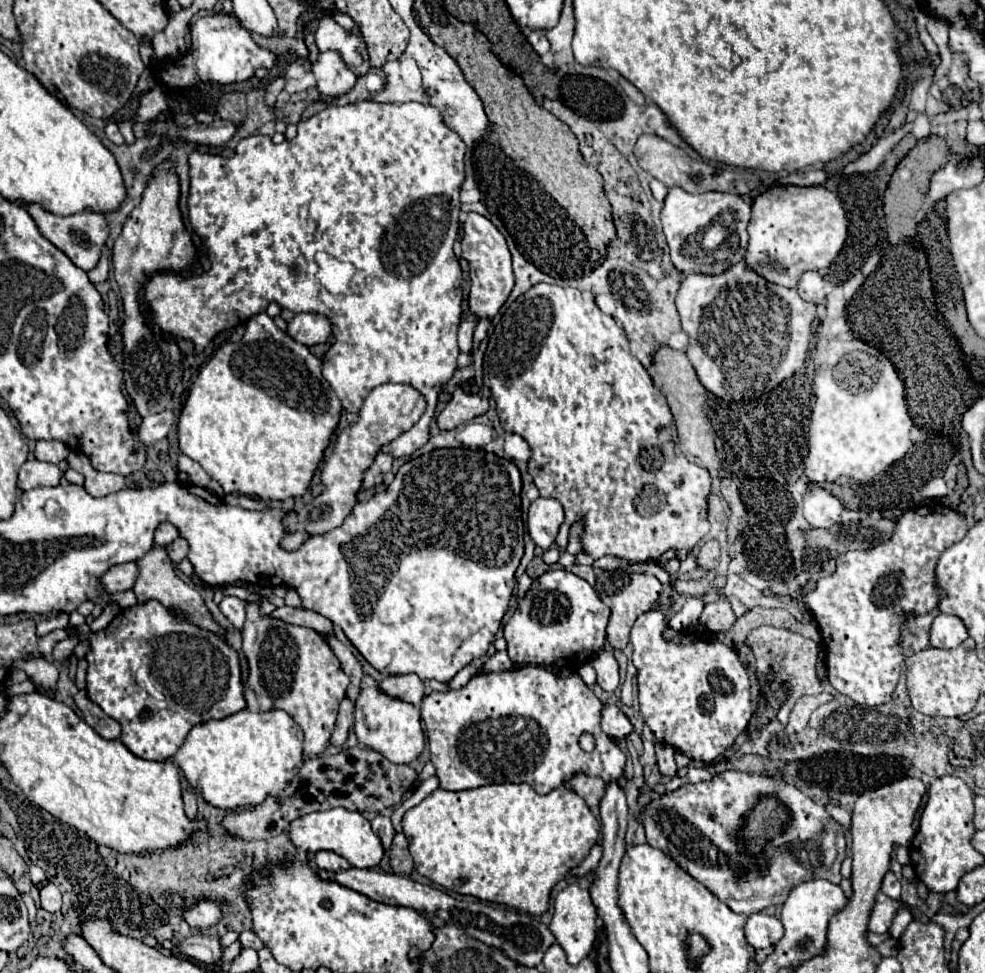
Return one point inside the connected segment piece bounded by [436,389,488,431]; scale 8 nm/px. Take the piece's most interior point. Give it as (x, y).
(463, 408)

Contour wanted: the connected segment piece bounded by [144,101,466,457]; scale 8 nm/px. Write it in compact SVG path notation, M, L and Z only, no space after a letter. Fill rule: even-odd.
M358 101L350 105L330 105L324 111L316 113L314 117L298 123L298 135L294 139L286 139L280 145L276 145L268 135L252 135L248 139L242 139L236 147L236 153L232 157L220 157L220 155L208 155L194 151L190 155L190 197L188 197L188 219L190 225L196 229L196 233L202 237L208 259L210 259L210 271L202 275L178 275L178 273L158 273L152 275L144 297L150 305L152 317L160 325L162 331L172 333L174 337L190 339L196 347L196 353L200 353L208 341L218 335L220 331L238 327L240 323L246 323L250 317L264 313L270 303L278 303L282 309L290 309L292 313L320 313L326 315L332 321L334 327L334 345L326 353L326 369L322 369L324 379L330 383L330 387L336 391L338 399L342 401L342 407L346 411L358 413L364 397L378 385L384 383L404 383L412 385L418 393L424 395L428 407L420 421L406 433L402 433L392 445L386 445L382 451L392 453L394 457L410 457L416 449L426 445L430 439L428 425L432 421L434 409L438 405L438 393L440 387L452 379L456 367L458 367L458 327L462 323L462 271L458 265L458 259L454 257L452 245L458 235L460 227L460 187L464 183L464 153L466 145L460 139L458 133L448 129L442 121L442 115L436 107L424 105L424 103L372 103L372 101ZM316 251L326 251L334 255L338 261L350 261L356 267L356 275L350 281L350 293L348 295L332 295L328 293L316 273L318 263L314 259Z

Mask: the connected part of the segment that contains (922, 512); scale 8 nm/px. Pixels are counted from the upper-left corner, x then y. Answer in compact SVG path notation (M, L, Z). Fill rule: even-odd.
M944 505L916 507L904 511L898 517L894 535L888 541L866 551L848 551L844 555L838 555L836 573L820 579L816 583L816 589L804 597L806 607L812 609L814 619L818 621L818 627L822 631L824 645L828 651L828 679L836 691L866 707L876 707L890 701L890 695L894 693L898 683L900 667L904 663L902 647L898 645L898 627L908 619L908 615L924 615L938 607L940 589L934 583L936 563L950 545L964 539L966 531L966 517L954 509L948 509Z

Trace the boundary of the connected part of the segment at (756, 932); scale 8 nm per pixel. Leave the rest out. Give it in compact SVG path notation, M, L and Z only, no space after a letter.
M754 913L748 917L748 923L744 927L744 935L746 935L746 941L754 949L766 949L770 945L776 945L782 939L784 927L778 917Z

